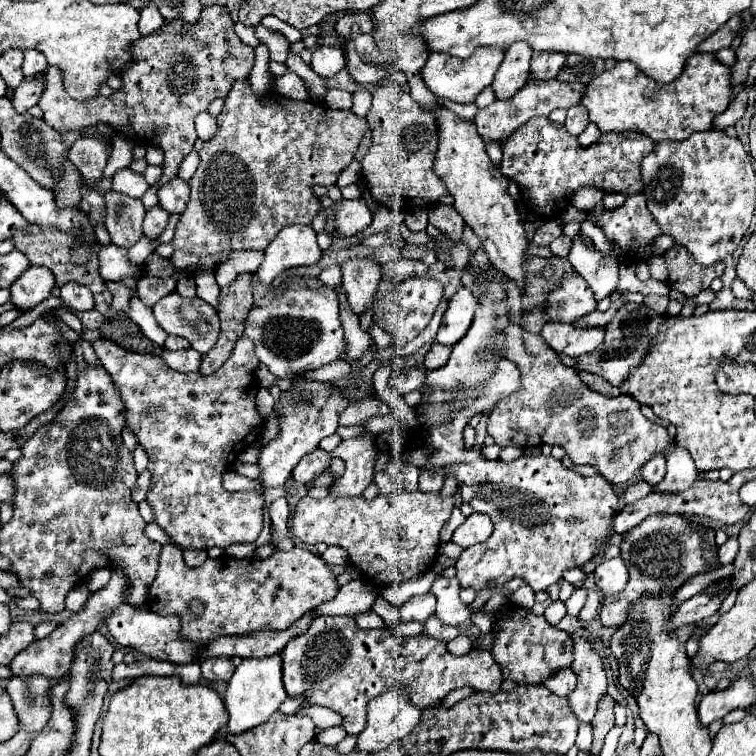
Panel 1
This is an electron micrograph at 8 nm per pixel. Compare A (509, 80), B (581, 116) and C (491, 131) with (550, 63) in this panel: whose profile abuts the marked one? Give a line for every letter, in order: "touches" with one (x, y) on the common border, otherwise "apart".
A: touches (530, 64)
B: apart
C: touches (546, 79)

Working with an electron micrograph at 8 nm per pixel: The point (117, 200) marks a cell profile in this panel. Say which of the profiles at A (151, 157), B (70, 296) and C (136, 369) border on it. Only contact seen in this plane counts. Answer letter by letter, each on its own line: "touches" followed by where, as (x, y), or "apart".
A: apart
B: apart
C: apart

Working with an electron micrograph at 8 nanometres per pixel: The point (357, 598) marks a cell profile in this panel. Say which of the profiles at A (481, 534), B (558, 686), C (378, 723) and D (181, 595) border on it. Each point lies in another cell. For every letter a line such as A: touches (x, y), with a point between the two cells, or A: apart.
A: apart
B: apart
C: apart
D: touches (325, 601)

